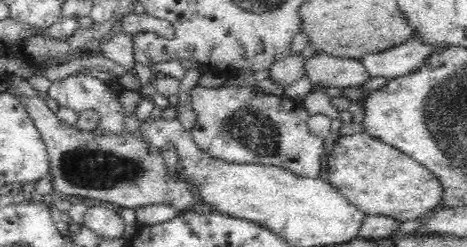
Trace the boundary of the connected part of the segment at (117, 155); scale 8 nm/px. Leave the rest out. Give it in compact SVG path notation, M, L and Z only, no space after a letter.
M22 97L22 100L27 101L28 111L30 111L30 115L34 117L36 121L36 127L42 131L42 136L44 137L44 141L48 145L48 151L50 152L50 157L52 157L52 165L53 165L53 172L54 175L54 190L56 192L63 193L65 195L72 195L72 196L80 196L80 197L87 197L90 199L98 199L102 201L110 202L110 205L121 208L133 208L138 209L140 207L147 207L150 205L164 205L167 204L172 208L175 208L177 211L182 212L183 210L190 210L190 208L196 208L196 206L204 206L207 203L206 197L203 196L203 192L201 192L200 185L197 185L196 181L193 181L193 177L189 176L188 173L185 173L185 166L183 164L176 164L176 166L172 166L170 168L170 164L168 164L168 160L166 160L166 156L162 154L162 147L156 147L156 145L152 145L152 141L148 139L146 135L144 135L144 122L151 117L151 111L154 108L154 102L151 98L144 98L142 100L142 104L140 104L140 108L138 108L137 112L137 124L139 127L133 129L132 131L106 131L104 129L95 129L95 130L84 130L84 128L78 128L76 125L70 125L66 122L62 121L62 118L58 116L56 113L56 105L52 103L52 101L48 101L39 97L34 98L26 98Z

